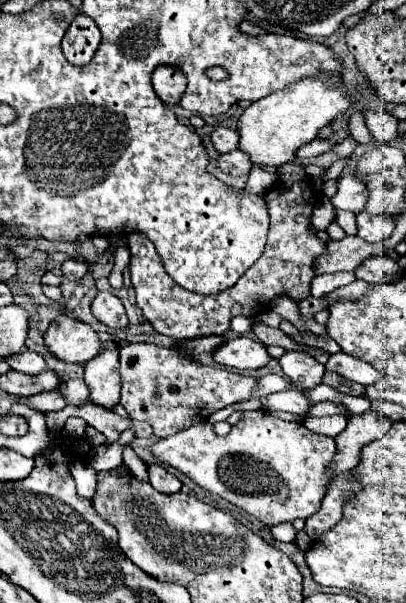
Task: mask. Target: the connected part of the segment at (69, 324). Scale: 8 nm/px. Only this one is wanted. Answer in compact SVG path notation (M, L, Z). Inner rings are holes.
M61 314L45 332L47 348L65 362L87 362L99 354L101 340L91 324Z

